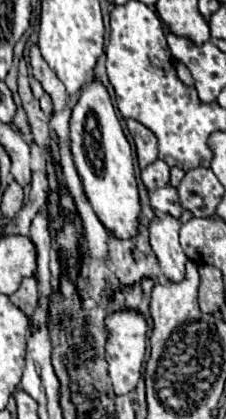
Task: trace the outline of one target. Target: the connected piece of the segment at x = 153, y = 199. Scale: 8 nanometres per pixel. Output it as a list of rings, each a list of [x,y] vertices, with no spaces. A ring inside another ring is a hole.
[[[171,185],[157,187],[157,189],[149,191],[149,203],[151,203],[153,211],[169,213],[169,215],[173,215],[175,219],[179,219],[181,207],[179,207],[179,203],[175,203],[175,199],[177,199],[177,191],[175,191],[175,187],[171,187]]]

